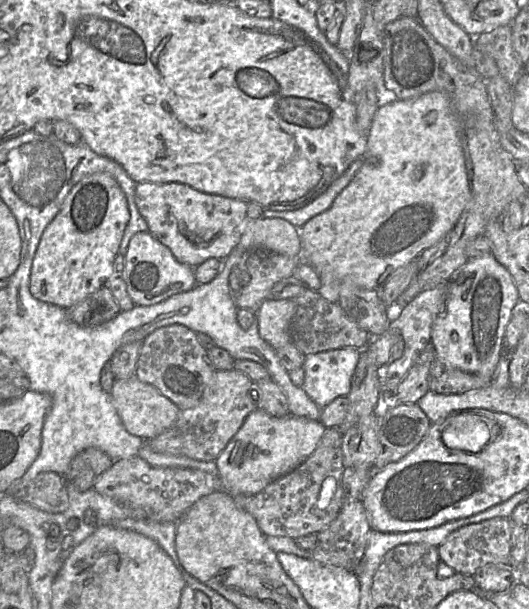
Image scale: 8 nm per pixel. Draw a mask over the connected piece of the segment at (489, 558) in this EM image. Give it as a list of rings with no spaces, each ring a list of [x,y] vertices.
[[[496,517],[480,523],[467,525],[452,532],[438,547],[440,561],[455,572],[474,575],[487,564],[511,567],[510,539],[513,523],[509,518]]]

